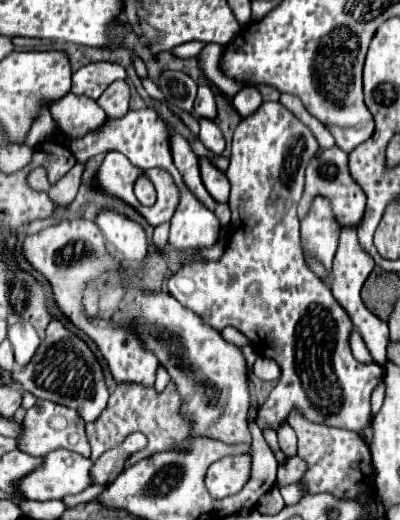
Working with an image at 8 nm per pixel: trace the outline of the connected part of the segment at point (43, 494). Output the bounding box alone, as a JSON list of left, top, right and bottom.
[19,451,93,499]

